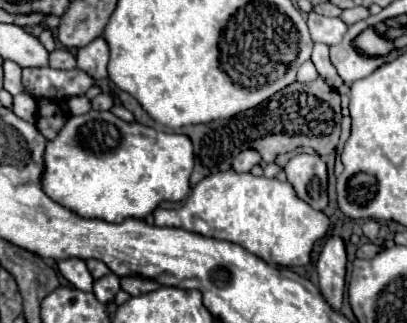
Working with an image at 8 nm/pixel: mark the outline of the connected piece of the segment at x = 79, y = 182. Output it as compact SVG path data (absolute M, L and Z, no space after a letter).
M88 111L84 115L68 117L58 135L46 143L42 191L84 219L122 223L128 217L144 219L162 201L182 201L190 191L192 167L194 151L186 135L156 131L140 123L126 123L110 111Z

